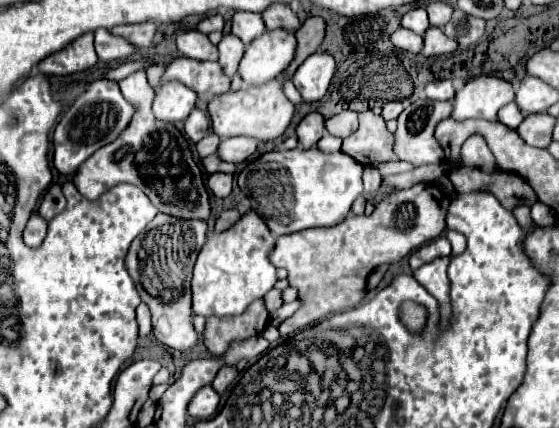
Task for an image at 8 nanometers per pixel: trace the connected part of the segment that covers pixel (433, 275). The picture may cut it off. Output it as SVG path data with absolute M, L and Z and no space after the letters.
M444 256L444 258L436 258L428 264L422 264L416 272L412 272L412 276L422 284L426 286L426 290L436 298L436 300L442 300L440 304L440 310L442 310L442 322L448 324L448 318L450 318L450 298L448 298L448 292L450 292L450 280L448 280L447 268L450 263L450 256Z

